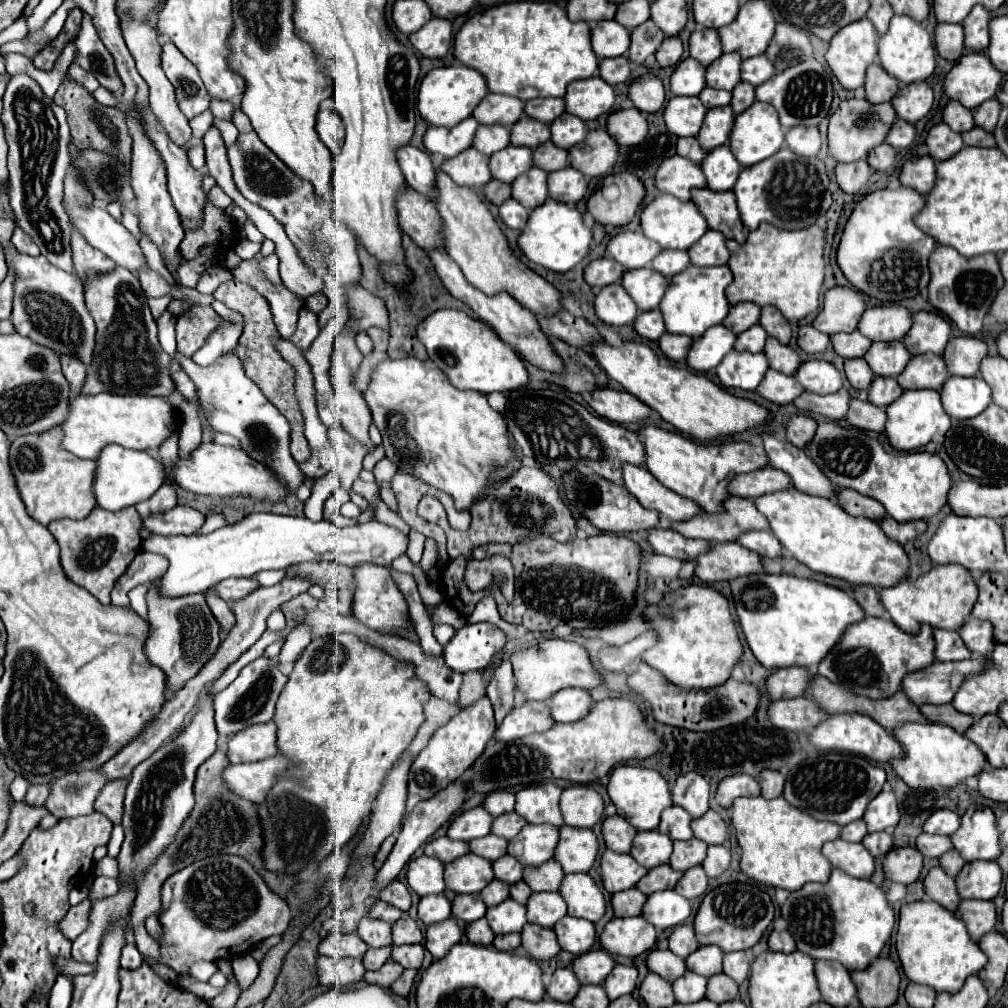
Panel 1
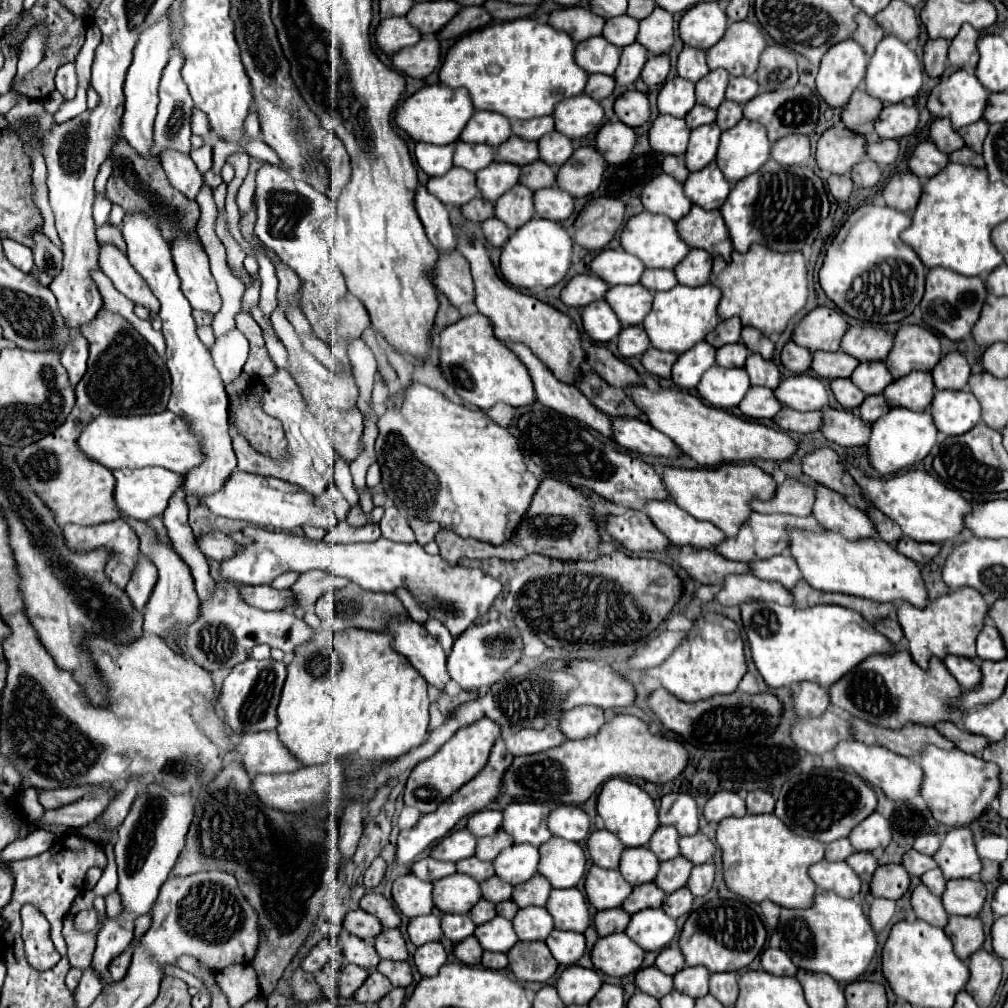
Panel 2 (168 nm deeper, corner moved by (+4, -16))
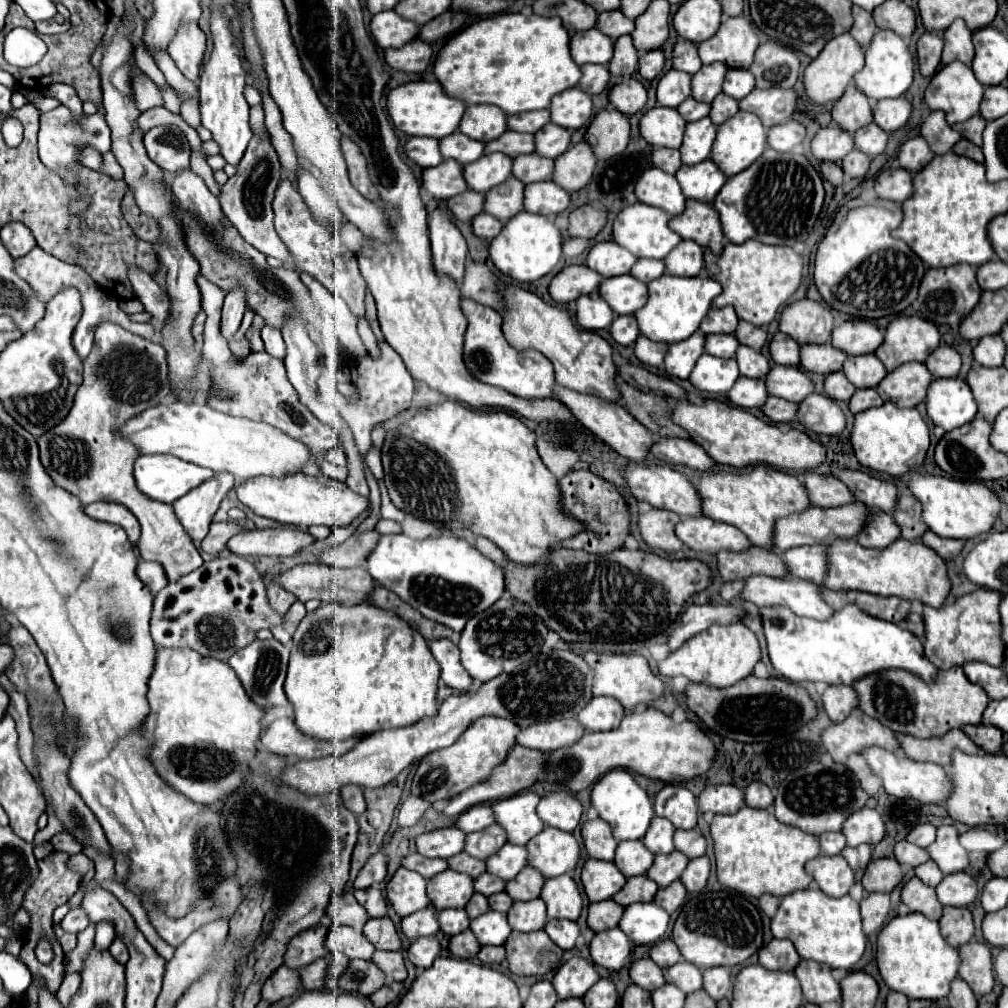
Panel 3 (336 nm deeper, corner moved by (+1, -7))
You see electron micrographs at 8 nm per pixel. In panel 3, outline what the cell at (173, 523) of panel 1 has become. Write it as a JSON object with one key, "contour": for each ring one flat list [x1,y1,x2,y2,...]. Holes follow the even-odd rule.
{"contour":[[280,527,280,529,264,529,264,531,244,531,234,535,228,541,228,549,242,557,252,555,296,555,302,547,312,545,316,539,302,529,296,527]]}

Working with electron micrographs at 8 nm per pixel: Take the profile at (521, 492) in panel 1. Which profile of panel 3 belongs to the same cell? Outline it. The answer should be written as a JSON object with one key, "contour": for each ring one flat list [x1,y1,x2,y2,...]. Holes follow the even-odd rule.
{"contour":[[572,471,566,477,560,479,560,491,562,491,562,503,566,511,584,521,588,531,570,537,562,543,562,547,570,549,584,549,588,553,610,553,614,549,620,549,624,545,624,539,630,535,630,507,626,499,618,493,614,483,590,473,590,471],[600,535,600,539,596,537]]}

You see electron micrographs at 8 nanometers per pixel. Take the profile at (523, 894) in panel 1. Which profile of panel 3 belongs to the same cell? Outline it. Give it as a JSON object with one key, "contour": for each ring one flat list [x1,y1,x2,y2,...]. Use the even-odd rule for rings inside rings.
{"contour":[[496,893,496,895,490,895,488,897,488,903,490,903,490,907,494,909,494,911,500,911,500,913,508,913,508,909,512,907,512,899,510,899,510,895,508,893]]}

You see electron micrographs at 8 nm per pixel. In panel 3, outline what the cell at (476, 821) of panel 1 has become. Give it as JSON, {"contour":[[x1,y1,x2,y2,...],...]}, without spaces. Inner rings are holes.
{"contour":[[444,827,418,835,416,849,424,857,448,859,464,849,464,841,466,841,466,833,462,833,456,827]]}

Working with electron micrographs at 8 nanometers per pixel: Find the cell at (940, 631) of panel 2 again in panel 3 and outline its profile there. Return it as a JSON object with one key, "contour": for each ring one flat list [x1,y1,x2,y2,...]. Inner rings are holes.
{"contour":[[980,589,970,595,958,597,940,609,924,607,924,625,926,625,924,653,926,653,926,657,942,671,948,671,952,667,962,667,964,663,970,663,970,661,982,661,992,667,1002,667,1002,651,1006,651,1006,645,1002,643,1002,623,1000,623,1000,615,998,615,1000,601,1002,601,1002,595,998,591]]}

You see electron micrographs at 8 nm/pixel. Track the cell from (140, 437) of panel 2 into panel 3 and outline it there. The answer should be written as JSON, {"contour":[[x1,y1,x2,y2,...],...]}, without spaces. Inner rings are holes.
{"contour":[[180,401,168,405,162,403,130,419,120,433,128,437,140,449,142,455,148,453,176,455,180,459,208,467,216,473,228,471,236,477,238,483,260,475,268,477,294,475,300,473,302,465,310,459,308,447,302,441,282,433,280,429,250,419,230,417,200,403,192,405,184,405]]}

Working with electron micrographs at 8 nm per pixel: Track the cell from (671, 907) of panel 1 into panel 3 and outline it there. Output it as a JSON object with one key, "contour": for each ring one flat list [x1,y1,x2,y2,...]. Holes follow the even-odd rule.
{"contour":[[632,903,630,907,624,909,618,927,636,945,652,945,664,935,668,921,670,915,656,903]]}

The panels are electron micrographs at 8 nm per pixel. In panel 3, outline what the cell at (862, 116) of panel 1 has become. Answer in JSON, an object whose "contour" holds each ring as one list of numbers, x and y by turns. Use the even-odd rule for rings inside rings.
{"contour":[[836,125,822,127,812,139,812,155,818,161,838,163,852,149,854,149,854,137,848,131,838,129]]}

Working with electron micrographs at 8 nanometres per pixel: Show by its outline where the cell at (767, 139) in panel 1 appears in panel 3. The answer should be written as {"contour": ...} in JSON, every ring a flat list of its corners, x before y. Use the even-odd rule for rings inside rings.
{"contour":[[738,111,730,121,718,127,710,159,732,177,750,167,766,149,766,129,752,113]]}

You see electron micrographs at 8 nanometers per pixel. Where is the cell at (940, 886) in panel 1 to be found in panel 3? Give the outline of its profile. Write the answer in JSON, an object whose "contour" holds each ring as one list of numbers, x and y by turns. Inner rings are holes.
{"contour":[[912,877,910,881,904,883,900,899,910,911,918,911,918,913,926,915,928,919,938,921,942,917,942,905,936,897,936,891,928,885,924,885,918,877]]}

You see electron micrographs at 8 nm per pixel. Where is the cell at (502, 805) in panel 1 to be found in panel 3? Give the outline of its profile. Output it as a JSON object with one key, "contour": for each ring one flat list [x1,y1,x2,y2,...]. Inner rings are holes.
{"contour":[[474,805,472,809,464,811,464,813,456,819,454,827,458,827,458,829,464,831,464,833,474,833,474,831,482,831,484,827,488,827,488,825,492,825,492,823,494,823,494,813,492,813,492,809,490,809,488,805]]}

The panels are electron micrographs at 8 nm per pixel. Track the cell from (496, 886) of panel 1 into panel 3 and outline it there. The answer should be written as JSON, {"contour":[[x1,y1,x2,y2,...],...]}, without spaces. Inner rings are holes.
{"contour":[[474,893,472,899,466,905,466,913,470,915,470,919,476,919,478,915,484,915,488,909,490,909,488,899,484,895,480,895,480,893]]}

